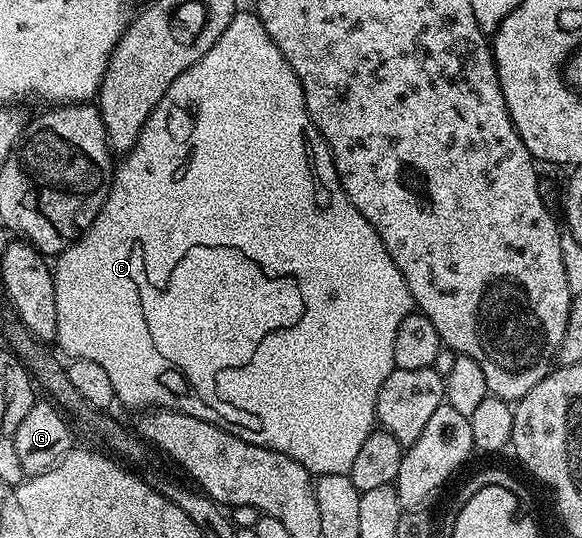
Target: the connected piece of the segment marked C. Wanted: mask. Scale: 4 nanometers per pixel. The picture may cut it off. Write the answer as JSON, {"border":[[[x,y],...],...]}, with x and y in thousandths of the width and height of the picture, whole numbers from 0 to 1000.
{"border":[[[409,30],[397,37],[397,45],[390,45],[390,59],[383,59],[383,67],[376,67],[376,74],[369,74],[369,82],[363,82],[356,104],[349,104],[349,112],[328,119],[328,126],[321,126],[321,134],[314,134],[314,141],[308,141],[308,149],[301,149],[301,156],[294,156],[294,164],[287,164],[280,186],[273,186],[273,193],[263,203],[253,230],[242,242],[242,251],[235,255],[235,266],[229,270],[229,277],[220,286],[213,288],[210,301],[215,303],[210,309],[206,303],[199,310],[194,340],[187,344],[187,364],[180,370],[180,381],[168,394],[165,409],[148,424],[144,435],[132,448],[122,452],[107,472],[96,474],[95,493],[89,496],[91,526],[95,528],[95,580],[98,582],[96,641],[105,641],[107,654],[119,658],[120,667],[141,665],[174,678],[177,691],[184,691],[184,699],[191,699],[191,721],[198,721],[199,745],[223,755],[225,760],[235,762],[234,766],[249,766],[258,758],[268,758],[335,773],[342,781],[356,781],[363,788],[411,810],[411,818],[471,836],[514,862],[521,862],[521,870],[527,870],[540,885],[598,881],[603,862],[610,862],[610,848],[617,840],[617,833],[624,833],[624,818],[631,818],[631,810],[644,797],[648,784],[644,743],[651,736],[651,721],[658,721],[658,706],[665,706],[665,699],[672,699],[672,691],[679,686],[675,664],[679,662],[682,606],[692,602],[692,595],[701,584],[711,582],[713,571],[703,537],[692,528],[684,528],[689,507],[679,483],[672,483],[665,461],[655,457],[651,431],[644,431],[637,424],[637,416],[627,411],[624,400],[612,396],[610,379],[603,379],[596,357],[579,349],[584,348],[586,336],[572,314],[572,286],[562,277],[558,257],[527,208],[524,173],[500,126],[500,119],[493,119],[486,97],[479,97],[479,89],[466,74],[466,67],[459,67],[459,52],[452,52],[447,33]]]}

